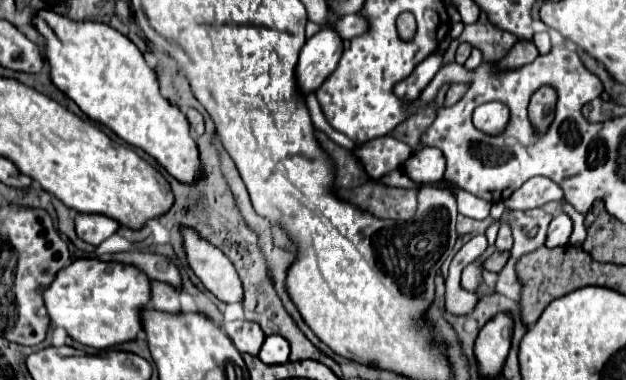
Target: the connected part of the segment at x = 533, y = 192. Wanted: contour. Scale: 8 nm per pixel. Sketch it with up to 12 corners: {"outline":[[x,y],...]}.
{"outline":[[543,176],[527,180],[505,206],[541,208],[563,200],[561,188]]}

